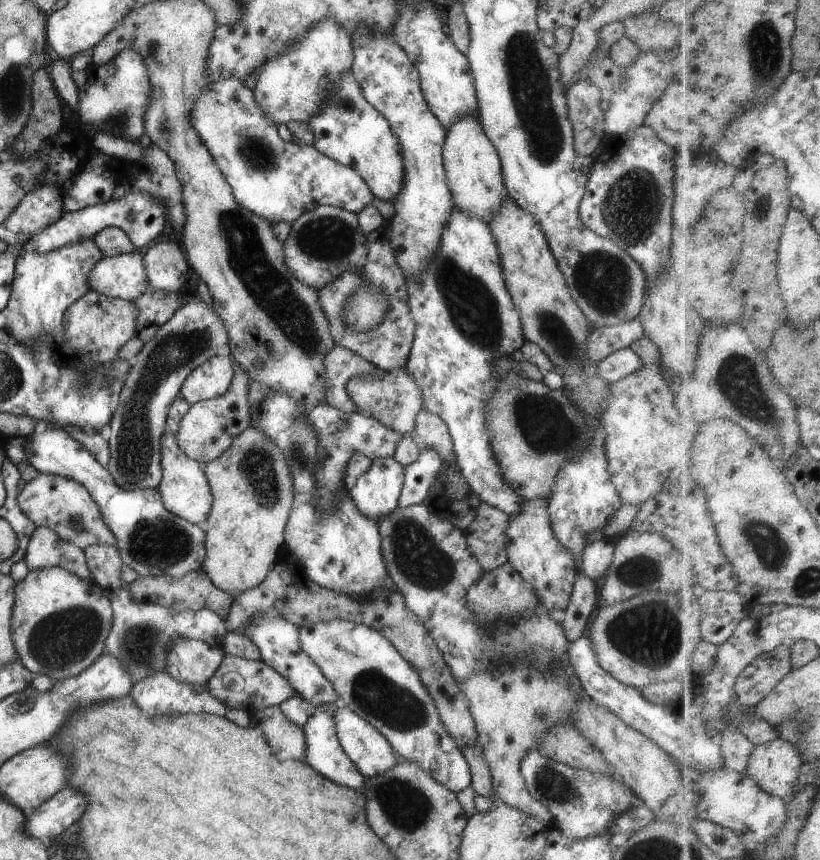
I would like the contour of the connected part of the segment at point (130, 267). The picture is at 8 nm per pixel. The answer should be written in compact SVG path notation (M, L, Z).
M135 251L112 257L101 257L87 275L91 290L129 301L149 290L142 257Z

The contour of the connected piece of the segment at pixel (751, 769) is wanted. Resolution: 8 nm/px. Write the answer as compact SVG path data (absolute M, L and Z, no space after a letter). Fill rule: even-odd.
M781 738L755 747L745 773L769 794L788 800L804 762L793 743Z

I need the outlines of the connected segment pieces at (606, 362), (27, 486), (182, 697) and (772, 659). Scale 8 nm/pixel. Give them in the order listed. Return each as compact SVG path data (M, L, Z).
M625 347L609 354L596 364L598 375L608 383L617 382L624 376L641 368L639 357L630 349Z
M39 473L23 484L16 496L17 506L36 527L47 527L61 540L74 544L82 551L89 545L116 543L113 533L105 526L97 503L78 482L57 475Z
M157 671L152 675L147 675L132 684L128 694L132 701L137 704L137 708L145 710L147 716L153 714L171 714L171 713L209 713L215 716L223 717L227 711L226 706L219 702L219 699L213 698L206 689L206 684L191 684L176 681L169 676L167 672Z
M788 646L760 654L739 676L734 686L737 701L744 708L757 706L771 694L792 670L792 650Z

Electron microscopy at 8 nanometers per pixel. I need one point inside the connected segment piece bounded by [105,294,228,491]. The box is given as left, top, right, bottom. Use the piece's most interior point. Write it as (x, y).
(194, 332)

